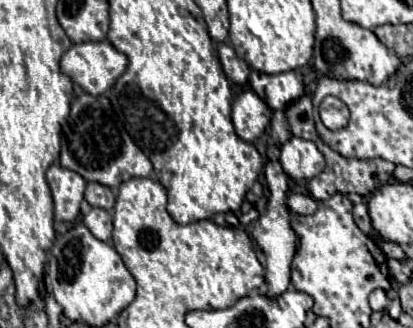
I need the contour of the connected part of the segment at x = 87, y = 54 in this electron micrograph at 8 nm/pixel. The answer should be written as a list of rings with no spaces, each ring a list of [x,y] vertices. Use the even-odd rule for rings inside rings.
[[[109,41],[75,43],[61,57],[61,71],[91,95],[111,89],[125,67],[127,57]]]

